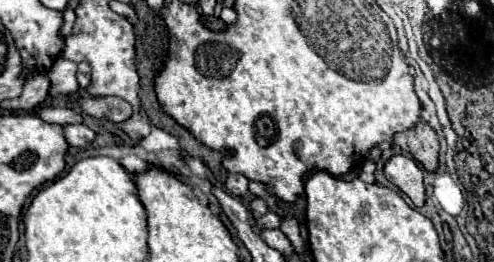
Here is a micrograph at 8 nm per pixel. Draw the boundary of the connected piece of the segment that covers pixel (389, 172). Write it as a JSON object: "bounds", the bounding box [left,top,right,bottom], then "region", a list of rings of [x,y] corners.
{"bounds":[384,154,426,206],"region":[[[394,154],[386,164],[384,164],[384,176],[398,186],[406,196],[410,196],[414,206],[422,206],[426,200],[424,184],[422,184],[422,170],[418,164],[404,156],[404,154]]]}

